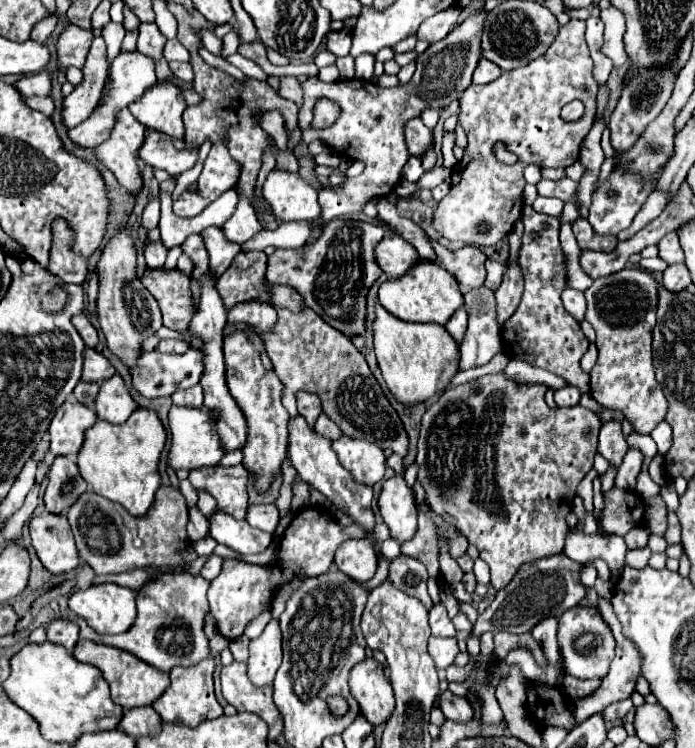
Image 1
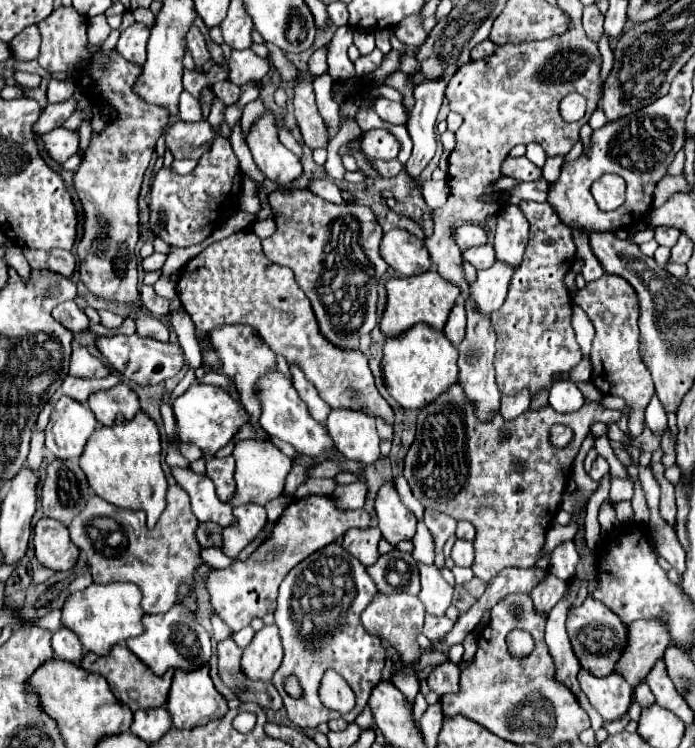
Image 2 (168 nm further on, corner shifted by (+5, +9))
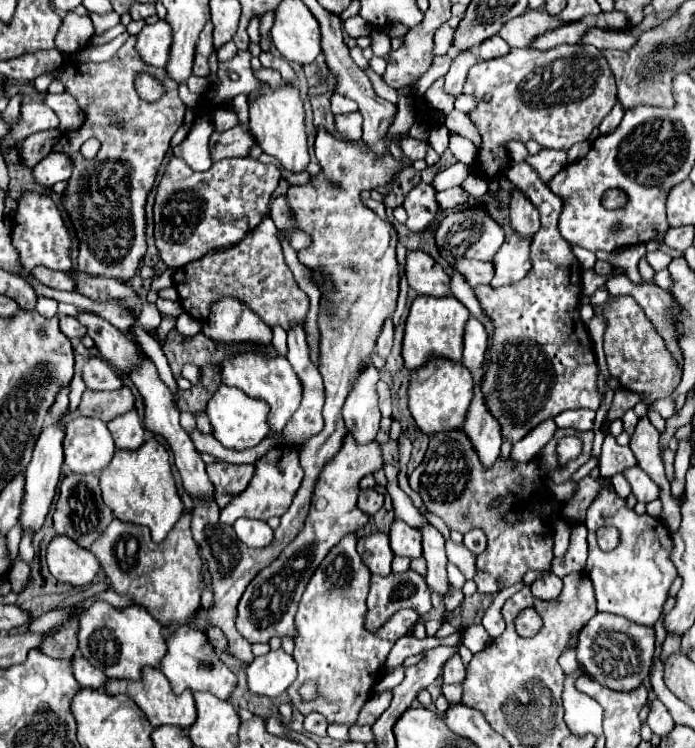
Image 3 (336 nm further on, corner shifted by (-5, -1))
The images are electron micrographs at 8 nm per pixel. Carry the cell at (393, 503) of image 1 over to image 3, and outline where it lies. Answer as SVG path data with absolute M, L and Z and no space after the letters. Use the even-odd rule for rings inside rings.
M394 519L390 525L390 547L394 555L420 557L422 555L422 533L402 519Z

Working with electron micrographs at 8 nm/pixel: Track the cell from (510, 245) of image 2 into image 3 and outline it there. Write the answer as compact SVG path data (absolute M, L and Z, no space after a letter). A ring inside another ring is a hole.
M514 191L510 199L510 225L514 233L522 239L532 239L540 229L540 217L536 207L522 195L522 191Z

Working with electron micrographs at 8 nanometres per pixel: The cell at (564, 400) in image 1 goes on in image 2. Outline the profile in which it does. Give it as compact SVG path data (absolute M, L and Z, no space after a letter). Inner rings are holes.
M558 381L556 385L552 385L548 401L550 407L558 413L572 413L584 405L584 397L572 381Z

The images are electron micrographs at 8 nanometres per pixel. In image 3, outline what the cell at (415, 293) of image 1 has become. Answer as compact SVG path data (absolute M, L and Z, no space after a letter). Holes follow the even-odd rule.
M418 295L410 307L410 315L406 319L406 329L404 329L404 341L402 341L404 365L412 371L420 367L430 355L460 361L462 359L462 335L464 335L464 325L468 317L470 317L470 311L452 295L448 297Z

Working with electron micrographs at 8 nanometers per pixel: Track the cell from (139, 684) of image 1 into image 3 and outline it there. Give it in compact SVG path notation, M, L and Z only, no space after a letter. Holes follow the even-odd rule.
M144 667L142 669L142 677L138 681L130 681L130 679L108 679L106 685L104 685L104 691L108 695L128 695L142 711L144 715L148 717L150 725L152 727L160 727L160 725L176 725L176 727L182 727L182 729L188 729L190 723L194 721L194 697L192 697L192 691L186 689L182 695L176 695L172 689L170 689L170 683L168 679L162 675L160 669L156 667Z

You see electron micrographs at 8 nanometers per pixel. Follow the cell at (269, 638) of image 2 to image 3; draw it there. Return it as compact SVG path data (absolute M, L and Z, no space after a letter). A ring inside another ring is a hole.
M282 647L276 651L268 651L264 657L256 657L248 669L248 687L254 695L264 695L264 697L278 697L288 689L288 685L296 679L296 661L292 655L288 655Z

